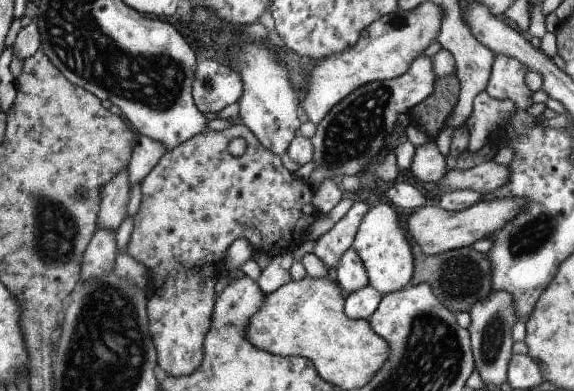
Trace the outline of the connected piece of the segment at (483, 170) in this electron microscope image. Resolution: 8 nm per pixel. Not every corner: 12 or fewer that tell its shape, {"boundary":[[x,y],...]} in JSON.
{"boundary":[[494,160],[466,170],[447,171],[427,194],[468,188],[491,194],[511,176]]}

